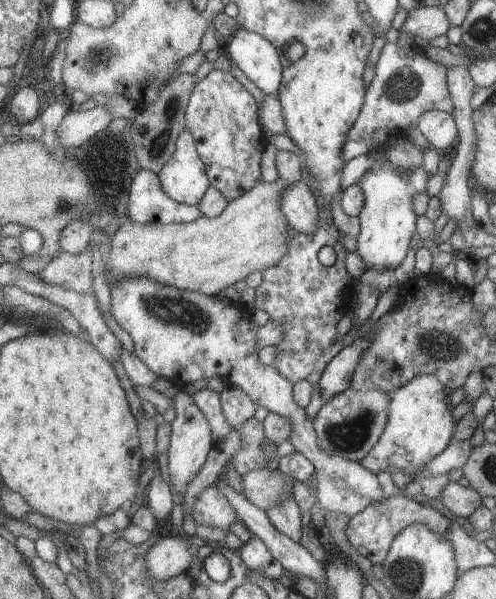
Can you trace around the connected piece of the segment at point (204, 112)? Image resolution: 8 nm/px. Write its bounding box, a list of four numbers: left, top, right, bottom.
[184,70,265,201]

